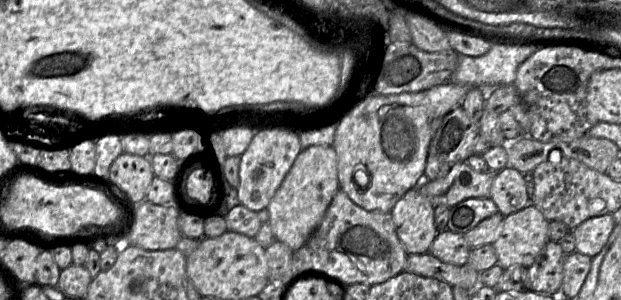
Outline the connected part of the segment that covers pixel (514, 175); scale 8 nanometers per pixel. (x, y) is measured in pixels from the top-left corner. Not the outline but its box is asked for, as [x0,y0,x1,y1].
[490,167,530,216]

